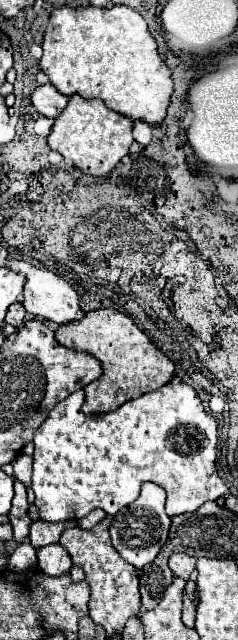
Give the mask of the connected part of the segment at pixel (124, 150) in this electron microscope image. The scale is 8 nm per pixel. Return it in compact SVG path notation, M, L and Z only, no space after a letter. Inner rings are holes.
M80 94L70 96L68 106L56 118L48 144L52 150L60 152L78 170L90 176L106 176L130 150L132 120L110 110L102 100L84 100Z

